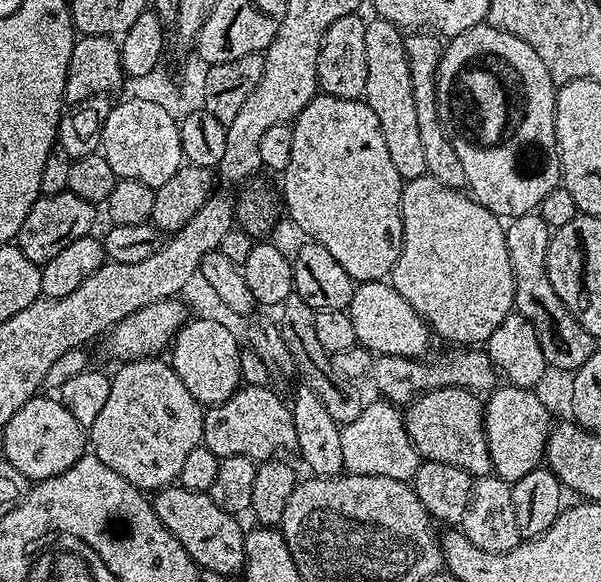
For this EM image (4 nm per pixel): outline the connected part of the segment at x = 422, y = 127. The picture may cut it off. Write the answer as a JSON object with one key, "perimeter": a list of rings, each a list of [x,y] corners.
{"perimeter":[[[409,32],[405,34],[405,51],[407,64],[411,68],[411,92],[415,92],[415,116],[419,119],[419,136],[423,143],[424,158],[426,158],[426,175],[439,184],[447,184],[447,188],[461,190],[465,186],[463,164],[451,148],[451,140],[439,120],[439,104],[437,103],[437,69],[441,63],[443,42],[433,32]]]}

